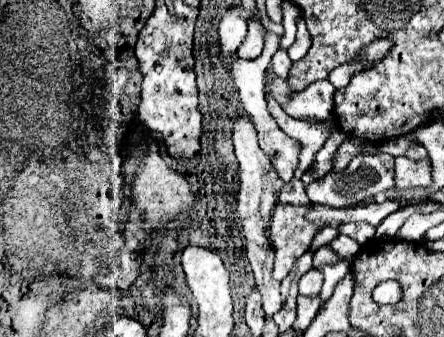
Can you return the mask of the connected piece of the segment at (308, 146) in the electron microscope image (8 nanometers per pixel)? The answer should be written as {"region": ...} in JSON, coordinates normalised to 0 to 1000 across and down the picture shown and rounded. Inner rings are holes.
{"region":[[[601,208],[597,234],[597,294],[601,303],[601,326],[610,332],[610,344],[619,350],[619,362],[628,368],[628,380],[678,421],[682,445],[678,445],[678,463],[673,463],[671,496],[662,510],[662,525],[678,531],[682,513],[696,493],[700,493],[700,475],[709,463],[709,451],[732,427],[732,415],[759,386],[755,380],[755,362],[750,356],[727,356],[727,362],[700,362],[700,356],[669,356],[669,350],[655,350],[651,338],[637,332],[637,320],[628,315],[628,303],[619,291],[610,291],[610,279],[604,261],[610,249],[610,208]]]}

